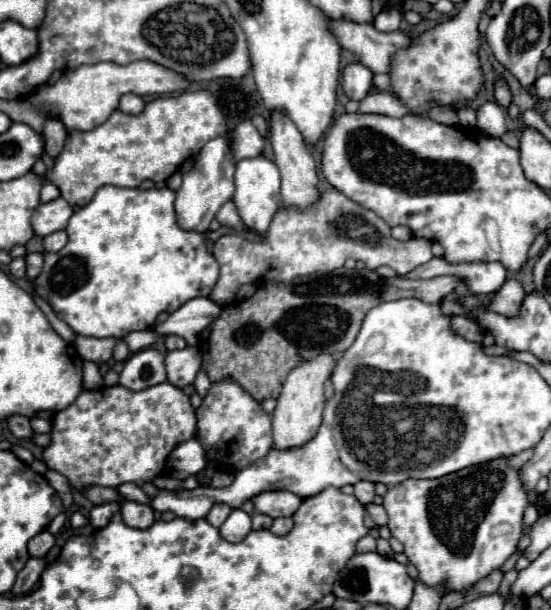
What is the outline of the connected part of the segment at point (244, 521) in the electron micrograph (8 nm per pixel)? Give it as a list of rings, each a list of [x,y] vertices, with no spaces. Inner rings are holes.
[[[232,510],[226,522],[220,526],[220,536],[226,542],[242,542],[252,530],[250,516],[244,510]]]

